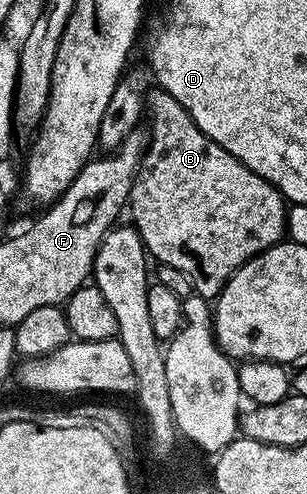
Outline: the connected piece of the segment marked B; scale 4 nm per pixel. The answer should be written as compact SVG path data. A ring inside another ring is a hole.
M157 87L148 94L147 97L147 132L149 135L149 145L145 148L145 156L141 159L141 168L137 170L137 177L133 180L131 195L127 206L128 212L133 212L131 224L137 233L143 239L146 254L150 258L154 257L154 262L163 263L170 267L175 267L190 280L194 294L208 299L216 299L221 294L221 289L225 282L228 281L236 269L243 267L252 257L259 257L265 253L271 246L277 244L286 236L285 231L285 214L287 212L287 202L277 188L269 181L263 180L255 171L251 171L235 155L228 153L219 143L210 139L201 128L193 122L191 115L179 104L177 100L166 93L164 89Z

